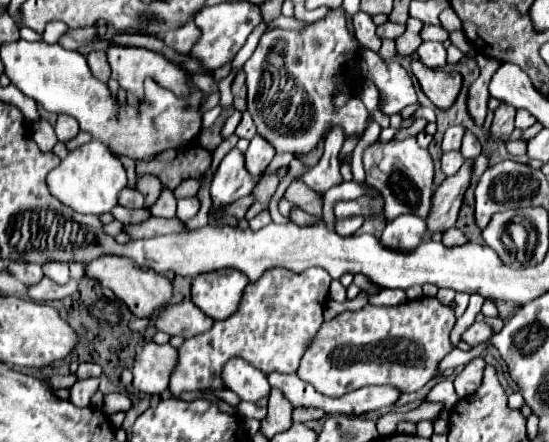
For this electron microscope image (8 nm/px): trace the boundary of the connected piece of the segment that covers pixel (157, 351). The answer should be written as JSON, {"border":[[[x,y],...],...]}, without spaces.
{"border":[[[145,343],[133,357],[133,387],[141,393],[161,395],[169,387],[169,375],[175,367],[175,347],[169,343]]]}

